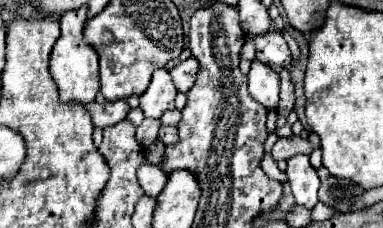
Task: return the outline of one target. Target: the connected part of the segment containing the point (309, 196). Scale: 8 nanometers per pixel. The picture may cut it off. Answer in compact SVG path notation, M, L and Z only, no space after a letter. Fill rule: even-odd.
M294 156L292 160L288 160L288 168L286 168L296 204L304 206L304 208L314 208L318 204L318 186L320 186L320 178L316 174L316 170L310 166L308 156Z

